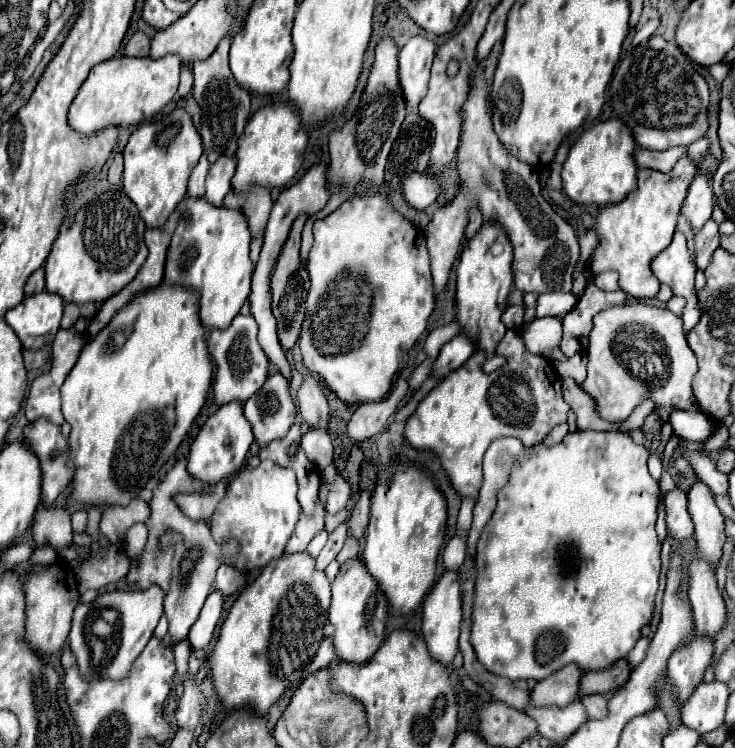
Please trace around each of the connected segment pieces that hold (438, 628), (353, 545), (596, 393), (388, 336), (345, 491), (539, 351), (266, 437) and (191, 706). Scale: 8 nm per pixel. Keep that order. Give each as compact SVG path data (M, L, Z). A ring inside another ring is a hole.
M446 571L432 591L424 599L424 617L422 617L422 635L428 645L432 659L440 661L442 665L450 665L454 655L458 653L458 635L460 635L460 621L462 621L462 589L456 571Z
M348 537L346 539L346 543L344 543L344 547L342 547L342 551L338 553L338 563L344 563L344 561L348 561L348 559L354 559L354 557L358 557L358 549L360 549L360 545L358 545L358 541L354 539L354 537Z
M628 301L626 305L618 305L618 307L600 311L594 317L594 329L590 333L590 347L588 347L586 355L588 355L588 377L580 383L580 389L586 391L596 401L596 411L600 413L600 417L604 417L608 421L624 421L632 413L632 409L642 401L642 397L646 393L650 393L658 405L666 405L666 407L692 409L696 405L692 389L690 389L692 377L698 371L696 357L686 343L682 319L668 309L652 307L646 303L638 303L638 301ZM632 325L640 325L664 341L668 357L670 357L668 377L666 377L664 385L648 389L648 385L644 381L640 381L638 377L634 377L630 373L630 369L624 367L622 361L618 359L618 355L622 353L622 331ZM614 347L620 347L620 349L614 349Z
M384 195L354 197L344 201L344 205L326 219L318 219L314 223L314 245L306 269L310 273L312 287L306 299L306 319L298 341L306 369L320 375L346 403L358 405L380 401L380 397L388 395L392 377L408 365L408 351L424 333L428 317L434 311L434 289L424 235L406 217L402 217ZM362 323L366 323L364 331L354 333L356 325L362 327Z
M338 477L338 479L332 483L330 491L328 491L326 509L328 509L330 513L338 513L338 511L342 511L342 509L346 507L348 499L350 499L350 485L348 485L346 479Z
M556 317L534 319L522 325L522 339L526 349L534 355L546 357L548 361L552 361L550 349L552 345L560 345L560 337L562 337L562 323Z
M280 373L270 375L260 393L244 403L244 417L250 421L260 447L284 439L294 423L294 415L296 409L288 391L288 381Z
M186 679L184 695L176 709L176 725L184 729L196 729L196 725L200 723L202 703L204 703L204 697L200 693L200 687L192 679Z

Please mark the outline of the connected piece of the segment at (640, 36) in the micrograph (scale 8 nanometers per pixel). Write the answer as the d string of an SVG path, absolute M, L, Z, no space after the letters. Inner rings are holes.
M651 19L638 30L633 38L632 46L637 47L640 43L650 38L660 24L660 19Z

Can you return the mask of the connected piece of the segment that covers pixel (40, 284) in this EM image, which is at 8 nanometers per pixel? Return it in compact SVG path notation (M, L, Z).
M38 269L30 275L24 291L26 291L26 295L36 295L36 293L44 291L44 269Z

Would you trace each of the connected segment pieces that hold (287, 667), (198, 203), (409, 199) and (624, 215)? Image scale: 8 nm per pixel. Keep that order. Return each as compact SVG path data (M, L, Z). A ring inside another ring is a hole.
M308 553L282 555L272 559L252 585L248 585L232 605L212 651L212 683L226 709L252 707L256 715L266 715L268 709L282 697L282 693L302 679L306 665L316 655L324 639L324 623L330 605L330 581L324 573L316 571L316 561Z
M186 197L180 203L182 219L172 235L172 245L168 249L168 263L166 263L166 275L164 281L168 285L180 285L186 289L194 289L200 295L200 321L208 329L226 329L232 319L240 313L242 305L246 303L250 295L250 277L254 273L254 265L248 257L250 253L250 229L248 229L248 219L244 213L236 209L226 209L226 207L214 207L206 199L192 199Z
M412 173L404 179L402 183L402 193L406 203L416 209L416 211L424 211L426 207L430 207L436 199L436 195L440 193L440 183L436 183L434 177L426 175L426 173Z
M688 151L668 173L660 173L656 169L640 169L638 171L638 189L632 191L624 201L606 205L596 215L584 215L586 229L598 231L598 243L590 257L590 271L600 273L604 269L618 271L620 289L624 289L632 297L648 299L656 297L660 283L656 281L650 261L656 253L670 245L672 235L676 231L678 213L686 191L696 177L698 167L688 157Z

